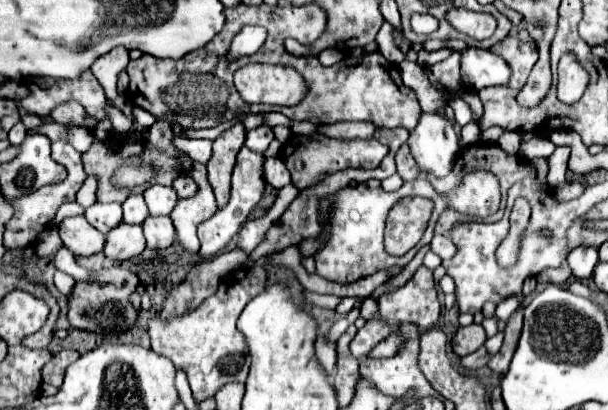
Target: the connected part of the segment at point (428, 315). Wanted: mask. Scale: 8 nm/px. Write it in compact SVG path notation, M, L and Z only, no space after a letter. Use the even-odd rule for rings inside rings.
M421 266L405 286L383 294L377 302L379 314L385 322L411 322L421 330L431 328L437 322L441 310L433 274L425 266Z

